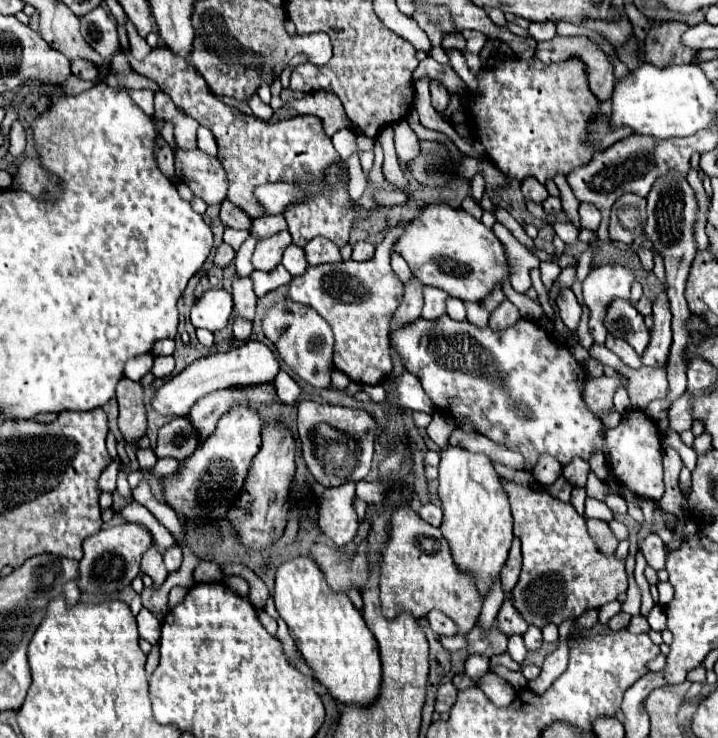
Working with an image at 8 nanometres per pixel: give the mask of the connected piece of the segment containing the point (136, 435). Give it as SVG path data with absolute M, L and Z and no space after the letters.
M123 377L117 387L117 401L119 401L119 429L123 433L123 439L133 451L137 451L139 449L137 441L145 435L147 429L147 411L141 383Z

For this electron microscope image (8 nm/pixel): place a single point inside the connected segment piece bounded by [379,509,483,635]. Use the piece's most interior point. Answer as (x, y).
(418, 573)

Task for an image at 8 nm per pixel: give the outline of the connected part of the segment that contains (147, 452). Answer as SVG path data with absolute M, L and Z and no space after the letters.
M140 448L136 454L141 469L145 469L147 473L151 473L151 469L153 469L153 454L154 451L151 451L151 448Z

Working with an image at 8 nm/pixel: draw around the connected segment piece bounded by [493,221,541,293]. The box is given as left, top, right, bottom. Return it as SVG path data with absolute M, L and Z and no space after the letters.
M499 221L493 225L493 231L495 235L501 239L501 243L505 245L505 251L507 251L507 259L509 259L509 267L511 267L511 285L517 293L525 293L529 287L531 287L531 279L529 279L529 271L533 267L539 267L539 259L529 253L525 249L525 245L521 245L513 233L501 225Z

